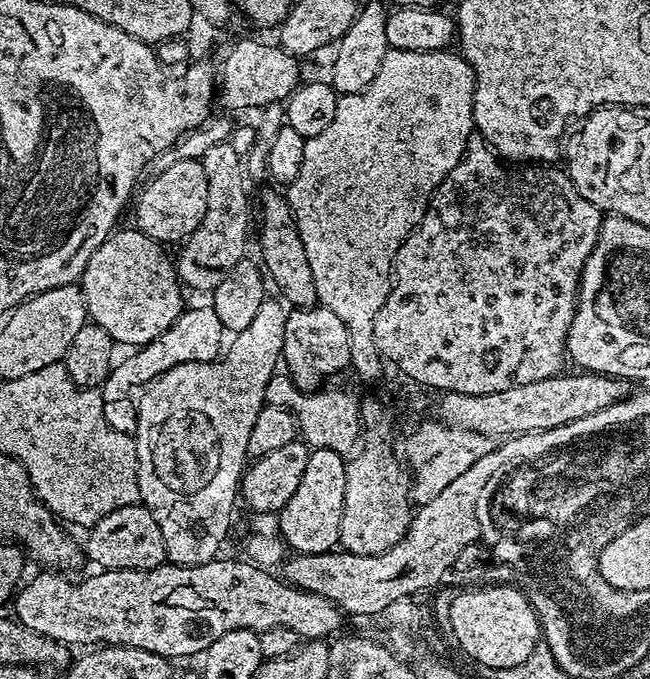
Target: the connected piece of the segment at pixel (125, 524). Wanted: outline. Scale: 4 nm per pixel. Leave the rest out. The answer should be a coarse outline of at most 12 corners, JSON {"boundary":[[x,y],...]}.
{"boundary":[[143,503],[88,532],[100,570],[159,568],[166,542]]}

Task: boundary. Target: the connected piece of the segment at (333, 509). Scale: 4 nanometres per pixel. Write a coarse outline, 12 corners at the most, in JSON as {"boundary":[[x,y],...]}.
{"boundary":[[309,451],[278,535],[313,556],[340,544],[347,469]]}

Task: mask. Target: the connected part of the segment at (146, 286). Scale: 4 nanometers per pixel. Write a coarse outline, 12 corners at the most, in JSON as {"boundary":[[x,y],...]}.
{"boundary":[[132,226],[78,287],[117,345],[149,344],[186,304],[170,256]]}

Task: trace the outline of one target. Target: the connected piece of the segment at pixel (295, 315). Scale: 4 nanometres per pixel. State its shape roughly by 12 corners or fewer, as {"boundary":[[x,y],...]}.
{"boundary":[[323,306],[288,312],[283,363],[305,393],[348,372],[350,338]]}

